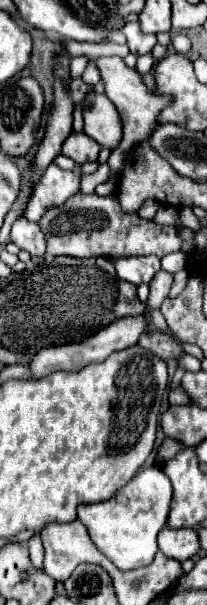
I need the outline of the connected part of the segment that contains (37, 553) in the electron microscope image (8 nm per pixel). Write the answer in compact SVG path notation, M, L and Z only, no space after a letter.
M33 536L33 538L27 542L27 546L29 546L29 552L31 552L31 562L33 562L33 566L41 568L41 566L43 566L44 550L44 547L41 546L41 538L39 538L39 536Z

